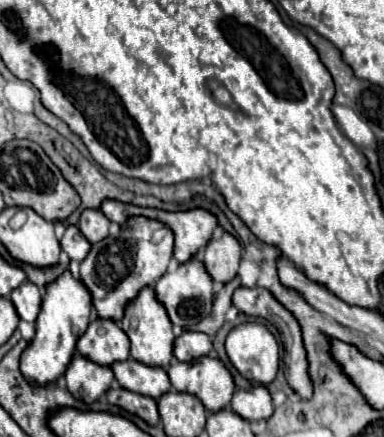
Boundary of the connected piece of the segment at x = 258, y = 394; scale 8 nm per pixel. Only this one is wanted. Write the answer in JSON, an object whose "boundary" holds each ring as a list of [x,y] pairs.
{"boundary":[[[251,386],[249,390],[237,390],[231,400],[231,408],[245,420],[267,420],[273,414],[273,400],[265,386]]]}

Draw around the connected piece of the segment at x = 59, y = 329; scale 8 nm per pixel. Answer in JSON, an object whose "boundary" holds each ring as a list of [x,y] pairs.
{"boundary":[[[65,270],[55,282],[45,286],[41,310],[35,320],[37,334],[21,354],[21,372],[29,382],[35,382],[35,384],[55,382],[65,372],[75,352],[77,338],[85,332],[91,320],[91,308],[93,308],[93,300],[91,300],[89,288],[81,280],[73,278],[69,270]]]}

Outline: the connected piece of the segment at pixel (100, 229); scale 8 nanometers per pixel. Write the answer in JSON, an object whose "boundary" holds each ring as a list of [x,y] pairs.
{"boundary":[[[83,210],[79,218],[79,230],[85,234],[85,238],[91,244],[99,242],[109,232],[109,218],[105,218],[101,210]]]}

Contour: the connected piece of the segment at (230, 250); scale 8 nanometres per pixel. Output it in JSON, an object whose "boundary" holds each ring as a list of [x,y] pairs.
{"boundary":[[[223,232],[219,238],[209,240],[203,262],[205,270],[215,282],[229,282],[235,278],[241,260],[241,244],[229,232]]]}

